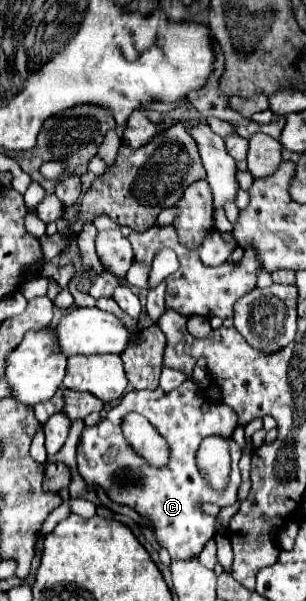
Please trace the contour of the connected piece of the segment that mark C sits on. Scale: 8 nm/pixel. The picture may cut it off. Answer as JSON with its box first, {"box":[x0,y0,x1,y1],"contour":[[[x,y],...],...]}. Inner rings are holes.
{"box":[77,381,241,561],"contour":[[[183,381],[171,393],[165,393],[161,389],[131,391],[121,399],[117,407],[113,407],[107,413],[107,417],[101,423],[83,429],[77,445],[77,473],[83,477],[89,491],[93,491],[95,487],[103,487],[103,491],[113,503],[127,505],[135,509],[139,515],[147,517],[155,531],[157,543],[169,551],[173,561],[185,561],[197,557],[207,545],[207,541],[215,535],[215,517],[205,515],[201,505],[233,505],[237,501],[237,489],[241,483],[237,463],[241,459],[241,449],[231,439],[235,425],[237,415],[233,413],[233,409],[229,409],[223,403],[213,403],[205,399],[193,381]],[[129,409],[147,417],[147,421],[151,421],[151,425],[159,429],[159,435],[167,441],[171,453],[169,465],[129,465],[129,441],[121,433],[121,423]],[[213,433],[225,435],[229,439],[231,449],[231,477],[229,485],[221,491],[211,489],[207,479],[197,469],[195,461],[199,443]]]}

